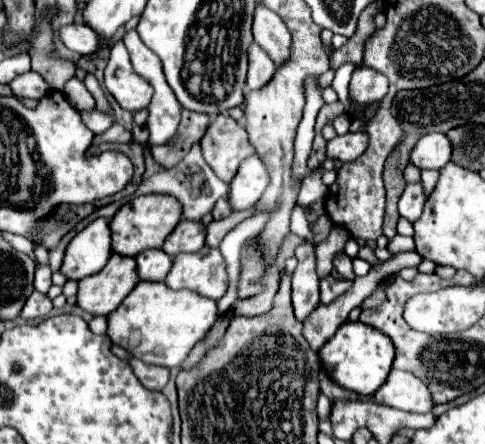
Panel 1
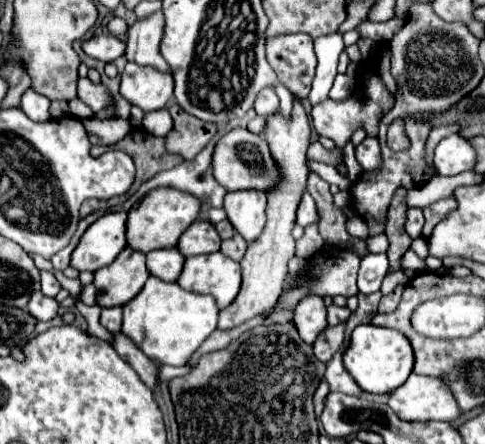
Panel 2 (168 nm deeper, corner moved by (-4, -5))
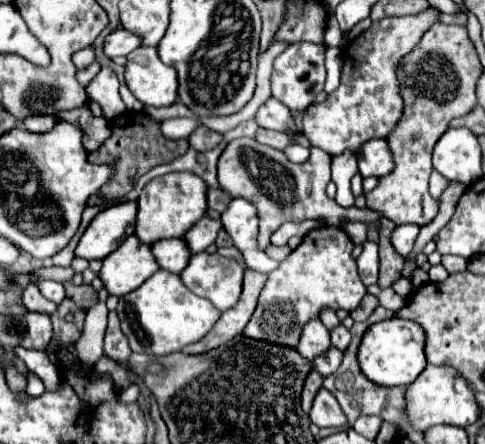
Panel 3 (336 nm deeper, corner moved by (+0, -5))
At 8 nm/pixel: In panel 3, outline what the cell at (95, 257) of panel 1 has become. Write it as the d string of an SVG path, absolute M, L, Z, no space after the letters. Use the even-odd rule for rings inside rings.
M135 201L117 203L101 211L85 229L75 249L75 257L87 261L95 261L95 259L101 261L107 255L111 255L129 235L133 235L135 215L137 215Z

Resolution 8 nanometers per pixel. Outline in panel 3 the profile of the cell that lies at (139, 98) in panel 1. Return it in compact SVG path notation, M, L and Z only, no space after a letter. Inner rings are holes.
M155 47L127 55L125 85L143 105L165 107L177 99L177 73L159 59Z

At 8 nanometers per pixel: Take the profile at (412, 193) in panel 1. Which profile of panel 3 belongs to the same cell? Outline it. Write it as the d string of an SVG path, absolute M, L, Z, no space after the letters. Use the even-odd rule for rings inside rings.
M407 223L407 225L397 225L395 227L395 231L391 235L391 243L397 249L397 253L401 253L405 257L411 251L411 247L413 247L417 235L419 235L419 229L421 227L415 225L415 223Z

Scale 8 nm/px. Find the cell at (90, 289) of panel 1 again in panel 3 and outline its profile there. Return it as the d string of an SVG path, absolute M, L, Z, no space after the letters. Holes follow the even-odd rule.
M131 235L103 261L99 279L109 295L123 297L125 293L137 289L157 269L155 257L151 257L151 247Z

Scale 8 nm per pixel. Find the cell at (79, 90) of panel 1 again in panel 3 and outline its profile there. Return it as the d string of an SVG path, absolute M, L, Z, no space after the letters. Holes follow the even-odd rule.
M103 67L95 75L95 79L85 87L85 91L91 101L97 101L101 105L103 117L109 121L119 117L119 113L127 111L127 107L119 95L119 81L117 81L113 69L109 69L109 67Z

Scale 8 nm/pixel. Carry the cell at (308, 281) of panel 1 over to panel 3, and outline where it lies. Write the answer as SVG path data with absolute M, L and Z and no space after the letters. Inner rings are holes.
M311 319L305 323L301 337L299 337L299 353L303 357L307 357L309 361L313 361L313 357L317 357L319 353L325 353L329 349L331 341L329 341L329 331L327 327L321 323L321 319Z

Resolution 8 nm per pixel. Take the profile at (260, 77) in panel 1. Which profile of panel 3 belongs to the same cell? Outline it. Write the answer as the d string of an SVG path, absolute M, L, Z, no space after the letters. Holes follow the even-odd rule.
M269 97L259 107L255 119L257 119L259 127L265 127L265 129L275 129L275 131L285 131L287 127L295 129L291 111L279 99L275 99L275 97Z

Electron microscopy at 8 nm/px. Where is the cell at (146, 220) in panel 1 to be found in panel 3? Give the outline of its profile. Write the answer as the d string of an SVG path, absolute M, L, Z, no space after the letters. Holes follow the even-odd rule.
M169 173L167 177L159 177L149 181L137 201L137 221L135 221L135 237L143 243L153 245L161 239L183 237L193 223L197 223L207 211L207 187L203 179L193 177L191 173Z

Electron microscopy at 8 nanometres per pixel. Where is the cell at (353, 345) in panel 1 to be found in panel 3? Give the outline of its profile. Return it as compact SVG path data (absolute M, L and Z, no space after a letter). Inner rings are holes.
M387 319L371 325L363 333L363 339L357 351L357 363L363 375L375 385L383 385L383 387L409 385L427 365L423 345L425 345L425 333L419 325L403 319Z

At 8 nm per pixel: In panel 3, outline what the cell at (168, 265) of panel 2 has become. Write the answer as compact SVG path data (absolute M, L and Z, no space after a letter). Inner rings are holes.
M183 239L157 241L151 251L155 255L157 265L169 273L181 273L191 257L191 253L187 253L187 245L183 245Z

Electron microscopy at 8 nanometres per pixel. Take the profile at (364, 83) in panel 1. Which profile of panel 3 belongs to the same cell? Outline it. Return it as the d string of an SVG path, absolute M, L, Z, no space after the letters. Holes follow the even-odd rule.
M345 151L337 157L333 157L331 169L333 169L333 181L337 185L335 201L343 207L351 207L353 205L351 177L357 173L357 155L353 151Z

